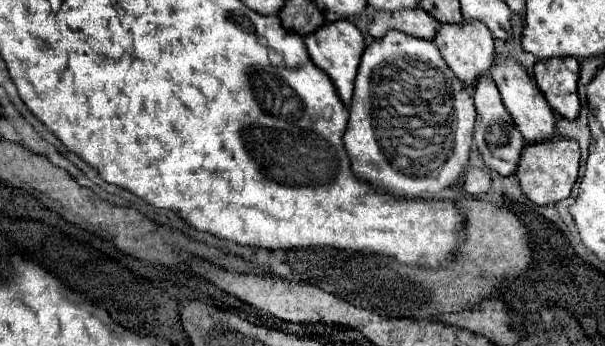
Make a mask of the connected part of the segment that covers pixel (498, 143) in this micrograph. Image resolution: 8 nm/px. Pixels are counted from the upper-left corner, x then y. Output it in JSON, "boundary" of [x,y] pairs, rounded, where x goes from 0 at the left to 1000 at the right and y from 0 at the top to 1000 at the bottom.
{"boundary":[[[807,217],[790,223],[790,234],[783,240],[783,275],[780,280],[783,280],[783,298],[787,298],[787,321],[790,321],[787,361],[783,361],[783,408],[790,419],[790,436],[800,460],[800,471],[810,488],[823,494],[826,506],[846,506],[853,494],[860,442],[869,419],[863,384],[856,379],[853,355],[846,350],[846,332],[836,321],[830,280],[820,257],[820,240]]]}

